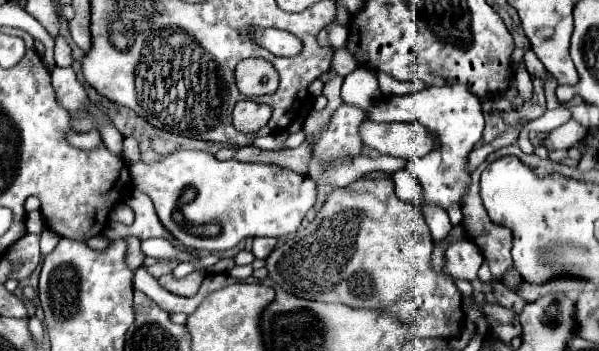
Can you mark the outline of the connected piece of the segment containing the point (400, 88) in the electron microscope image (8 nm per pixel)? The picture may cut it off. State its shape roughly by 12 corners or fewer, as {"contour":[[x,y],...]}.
{"contour":[[377,72],[379,90],[387,96],[427,88],[425,82],[401,82]]}

